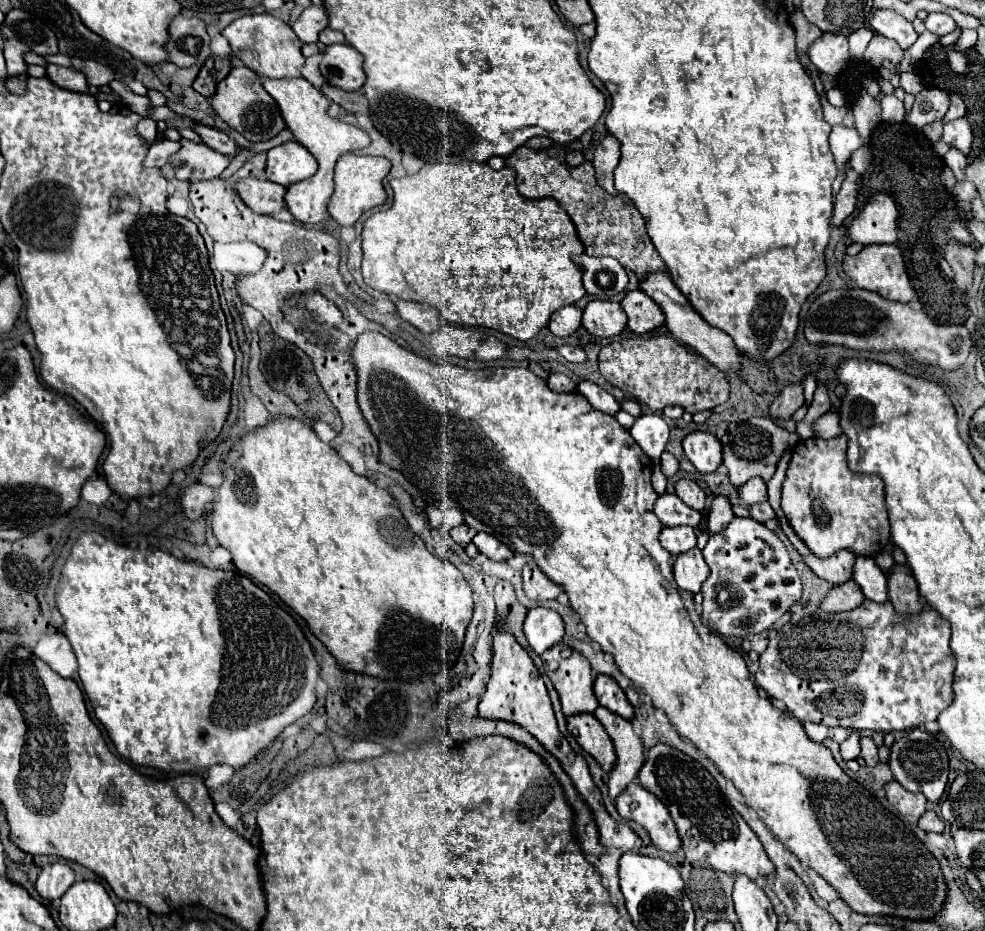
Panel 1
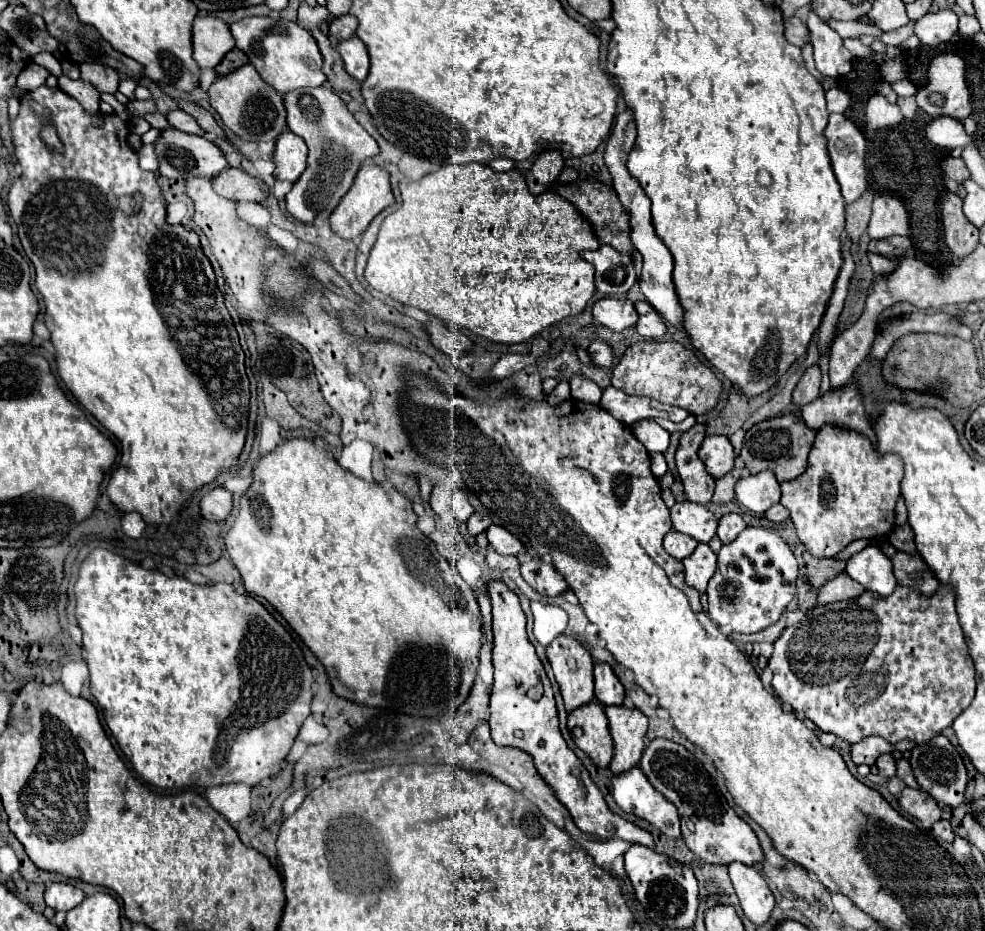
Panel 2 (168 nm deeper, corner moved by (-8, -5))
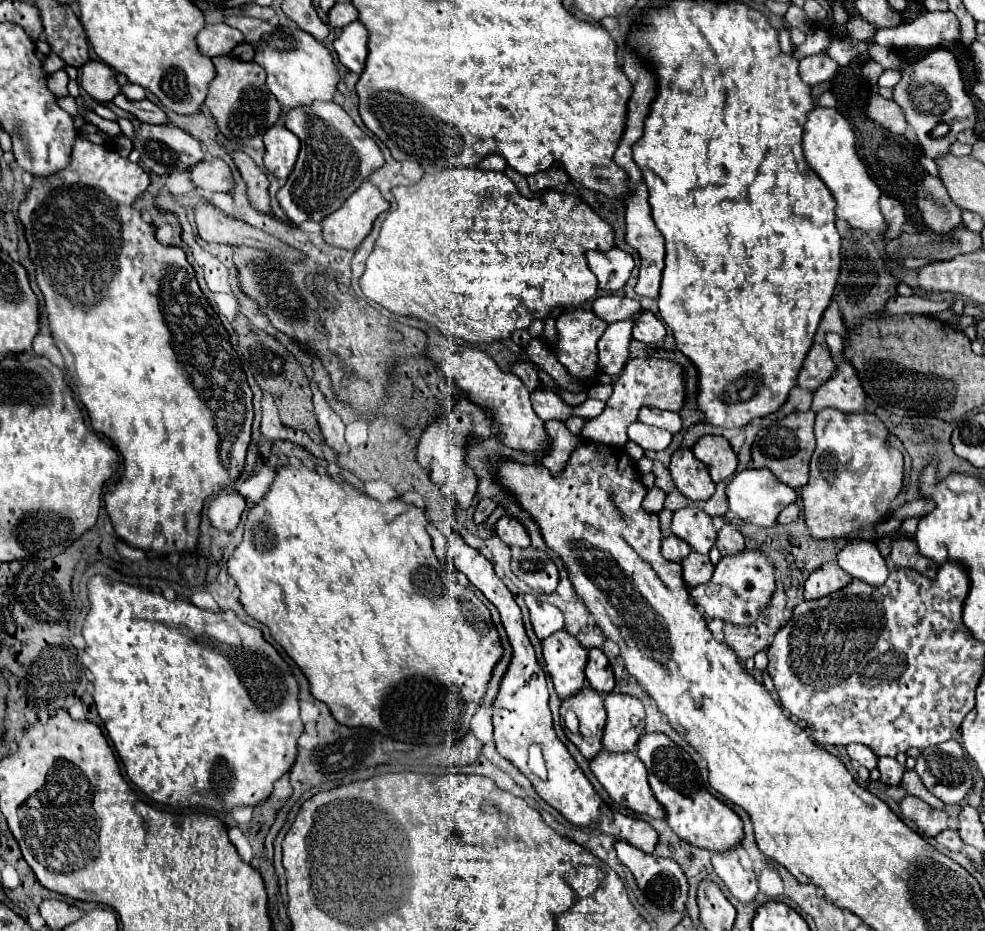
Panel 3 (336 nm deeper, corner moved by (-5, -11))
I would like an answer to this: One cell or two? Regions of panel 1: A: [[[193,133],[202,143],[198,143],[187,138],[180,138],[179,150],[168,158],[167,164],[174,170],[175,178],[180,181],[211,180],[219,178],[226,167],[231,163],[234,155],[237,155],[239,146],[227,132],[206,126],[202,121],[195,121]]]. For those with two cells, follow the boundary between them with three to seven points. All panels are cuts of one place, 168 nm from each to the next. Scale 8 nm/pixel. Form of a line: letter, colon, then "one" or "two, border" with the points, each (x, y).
A: two, border (202, 143), (205, 142), (213, 149), (231, 158)

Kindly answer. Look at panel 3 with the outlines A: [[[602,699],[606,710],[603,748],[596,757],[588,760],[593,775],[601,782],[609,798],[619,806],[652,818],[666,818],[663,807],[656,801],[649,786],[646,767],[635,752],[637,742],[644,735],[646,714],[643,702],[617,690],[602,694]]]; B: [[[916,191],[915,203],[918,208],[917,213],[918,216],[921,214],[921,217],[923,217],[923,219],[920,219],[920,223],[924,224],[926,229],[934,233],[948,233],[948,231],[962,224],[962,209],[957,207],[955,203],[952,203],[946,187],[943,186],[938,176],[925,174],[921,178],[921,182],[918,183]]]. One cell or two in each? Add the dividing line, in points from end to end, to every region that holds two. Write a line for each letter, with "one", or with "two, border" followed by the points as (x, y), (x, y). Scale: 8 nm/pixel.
A: two, border (603, 749), (612, 753), (622, 753), (627, 750), (634, 751)
B: one

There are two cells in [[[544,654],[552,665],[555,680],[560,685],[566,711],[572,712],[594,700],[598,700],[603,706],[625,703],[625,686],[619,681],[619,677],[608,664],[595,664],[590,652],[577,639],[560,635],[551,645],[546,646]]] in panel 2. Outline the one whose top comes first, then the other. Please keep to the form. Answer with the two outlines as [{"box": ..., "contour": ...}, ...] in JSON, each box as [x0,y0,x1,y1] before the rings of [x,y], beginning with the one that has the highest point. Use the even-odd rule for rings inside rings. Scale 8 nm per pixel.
[{"box":[544,634,595,712],"contour":[[[563,634],[546,646],[544,654],[560,685],[566,711],[572,712],[595,700],[595,662],[583,644]]]},{"box":[595,664,625,706],"contour":[[[595,664],[595,700],[603,706],[623,705],[625,703],[625,686],[608,664]]]}]

